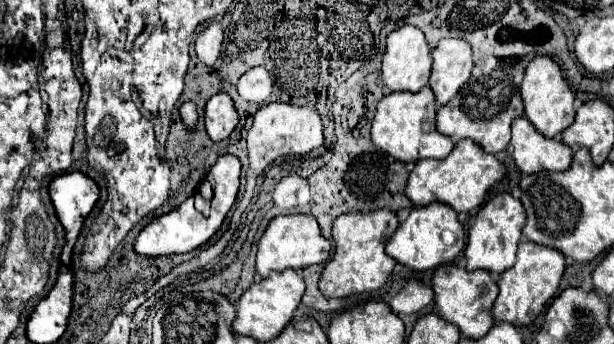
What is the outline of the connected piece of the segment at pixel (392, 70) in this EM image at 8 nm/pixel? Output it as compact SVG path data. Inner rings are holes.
M405 25L401 29L395 29L387 35L387 51L383 55L383 67L381 67L381 79L385 87L391 91L419 91L429 83L431 75L431 49L425 41L425 35L421 29L413 25Z

